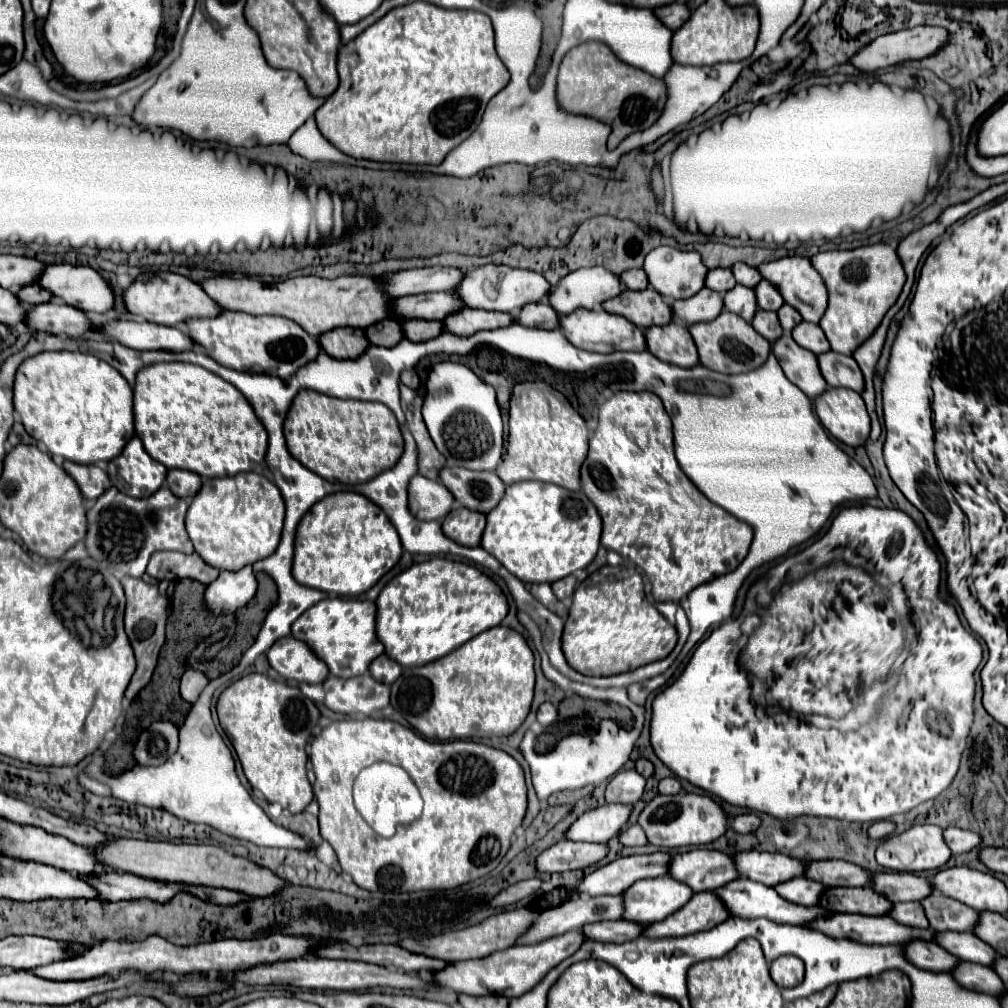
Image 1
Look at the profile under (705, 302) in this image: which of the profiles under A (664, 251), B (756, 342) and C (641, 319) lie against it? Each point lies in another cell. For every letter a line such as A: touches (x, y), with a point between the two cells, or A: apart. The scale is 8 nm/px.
A: touches (689, 297)
B: touches (708, 320)
C: touches (672, 310)

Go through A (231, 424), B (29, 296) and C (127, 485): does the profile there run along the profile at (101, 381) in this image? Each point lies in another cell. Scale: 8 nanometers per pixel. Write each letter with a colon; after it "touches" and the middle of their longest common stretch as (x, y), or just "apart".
A: touches (133, 410)
B: apart
C: touches (122, 450)

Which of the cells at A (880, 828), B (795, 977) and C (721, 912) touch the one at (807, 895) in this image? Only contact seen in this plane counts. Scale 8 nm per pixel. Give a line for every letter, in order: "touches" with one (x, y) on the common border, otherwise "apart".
A: apart
B: apart
C: apart

